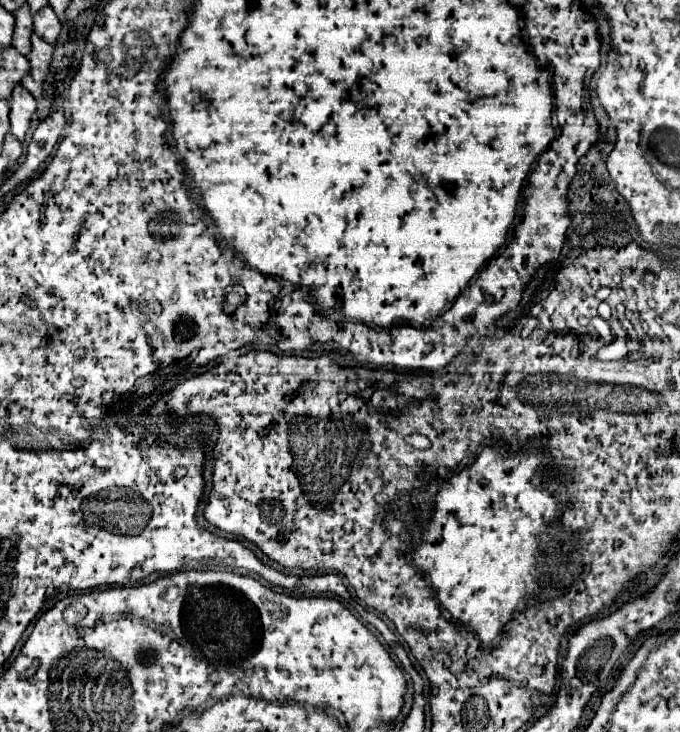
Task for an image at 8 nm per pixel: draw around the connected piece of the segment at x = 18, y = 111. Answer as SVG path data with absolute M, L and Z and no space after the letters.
M16 86L10 102L10 134L18 142L24 142L24 136L30 128L30 120L34 114L36 114L36 100L22 86Z

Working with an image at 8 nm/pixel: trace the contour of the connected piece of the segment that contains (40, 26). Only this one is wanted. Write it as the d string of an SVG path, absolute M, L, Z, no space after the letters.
M50 6L42 8L40 14L34 16L34 32L36 32L38 38L56 46L56 40L58 40L58 34L60 34L60 20Z

